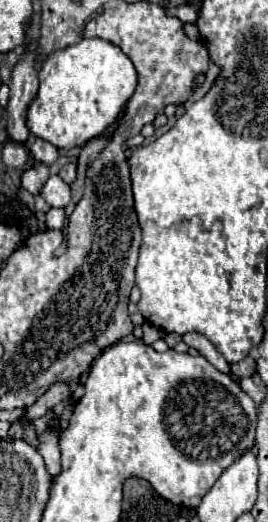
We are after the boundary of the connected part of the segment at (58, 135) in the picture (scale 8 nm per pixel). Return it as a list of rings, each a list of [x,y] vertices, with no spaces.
[[[82,38],[78,44],[52,52],[42,62],[38,80],[40,88],[30,102],[26,124],[34,136],[70,150],[100,136],[118,118],[136,90],[136,68],[118,46],[100,38]]]

